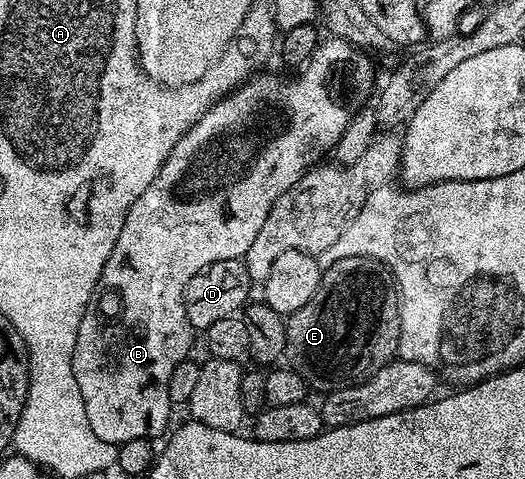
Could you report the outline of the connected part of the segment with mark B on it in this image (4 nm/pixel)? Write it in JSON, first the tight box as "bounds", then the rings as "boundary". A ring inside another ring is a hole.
{"bounds":[72,39,372,447],"boundary":[[[332,39],[329,42],[328,46],[325,44],[323,47],[317,48],[314,56],[293,76],[289,85],[283,85],[281,89],[276,89],[276,85],[267,85],[266,83],[251,85],[250,89],[240,89],[240,93],[228,97],[228,101],[224,101],[224,105],[216,105],[216,109],[212,109],[212,113],[208,113],[208,117],[202,118],[200,125],[196,125],[196,129],[192,129],[192,133],[184,133],[182,139],[178,139],[178,143],[174,143],[174,147],[162,163],[154,183],[150,183],[150,187],[146,187],[146,191],[142,191],[142,195],[138,195],[138,199],[134,199],[130,211],[126,215],[126,223],[122,223],[122,231],[118,231],[118,243],[114,243],[114,251],[110,251],[110,259],[106,259],[106,267],[94,287],[92,298],[84,312],[82,327],[78,327],[78,339],[74,343],[74,355],[72,356],[74,379],[78,379],[78,391],[82,391],[86,419],[90,423],[90,431],[94,431],[94,435],[98,435],[98,439],[119,447],[123,441],[130,439],[142,439],[143,437],[156,439],[156,436],[167,427],[168,420],[171,419],[172,412],[174,412],[168,390],[170,374],[173,373],[174,367],[178,367],[178,363],[185,361],[191,354],[188,352],[192,349],[192,336],[194,336],[194,330],[184,306],[186,283],[190,283],[190,279],[194,279],[194,275],[198,275],[198,271],[210,267],[210,263],[218,263],[222,259],[243,259],[246,251],[250,251],[250,243],[254,243],[254,238],[258,236],[262,223],[266,223],[266,215],[270,215],[270,207],[274,207],[276,200],[286,191],[290,191],[290,187],[294,187],[294,183],[298,183],[298,179],[302,179],[302,175],[307,173],[314,163],[327,158],[324,156],[327,153],[329,156],[335,150],[338,139],[342,139],[342,131],[346,131],[346,123],[353,115],[353,110],[348,109],[348,101],[344,98],[344,81],[352,81],[352,85],[356,89],[370,88],[372,85],[372,65],[361,50],[349,45],[348,42],[339,39]]]}

